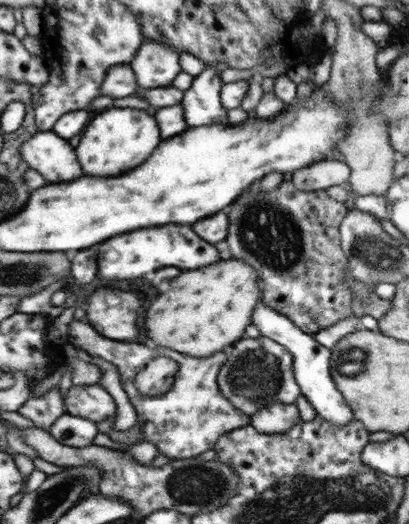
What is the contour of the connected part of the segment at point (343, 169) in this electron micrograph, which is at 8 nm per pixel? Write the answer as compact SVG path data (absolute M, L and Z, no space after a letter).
M335 157L296 170L291 179L299 189L309 192L343 185L349 181L350 174L350 166L345 160Z

